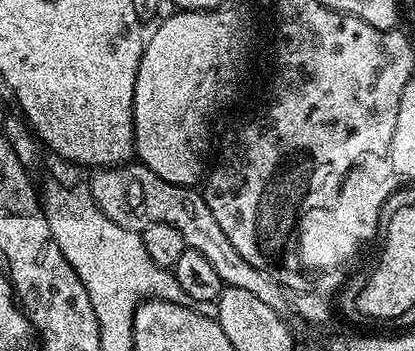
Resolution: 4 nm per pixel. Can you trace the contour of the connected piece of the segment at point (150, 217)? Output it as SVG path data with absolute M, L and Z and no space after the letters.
M139 164L101 166L93 169L91 174L92 179L87 180L86 186L97 201L98 208L114 223L137 232L150 228L150 224L170 224L170 228L178 228L178 232L182 232L182 240L187 249L202 252L202 256L210 260L224 286L243 288L253 293L262 304L268 304L281 316L286 314L287 309L291 309L292 298L273 277L274 274L269 270L254 268L239 255L234 244L227 239L226 232L222 232L218 220L214 220L214 212L210 212L199 189L170 184L162 180L162 176L154 176L150 168Z

